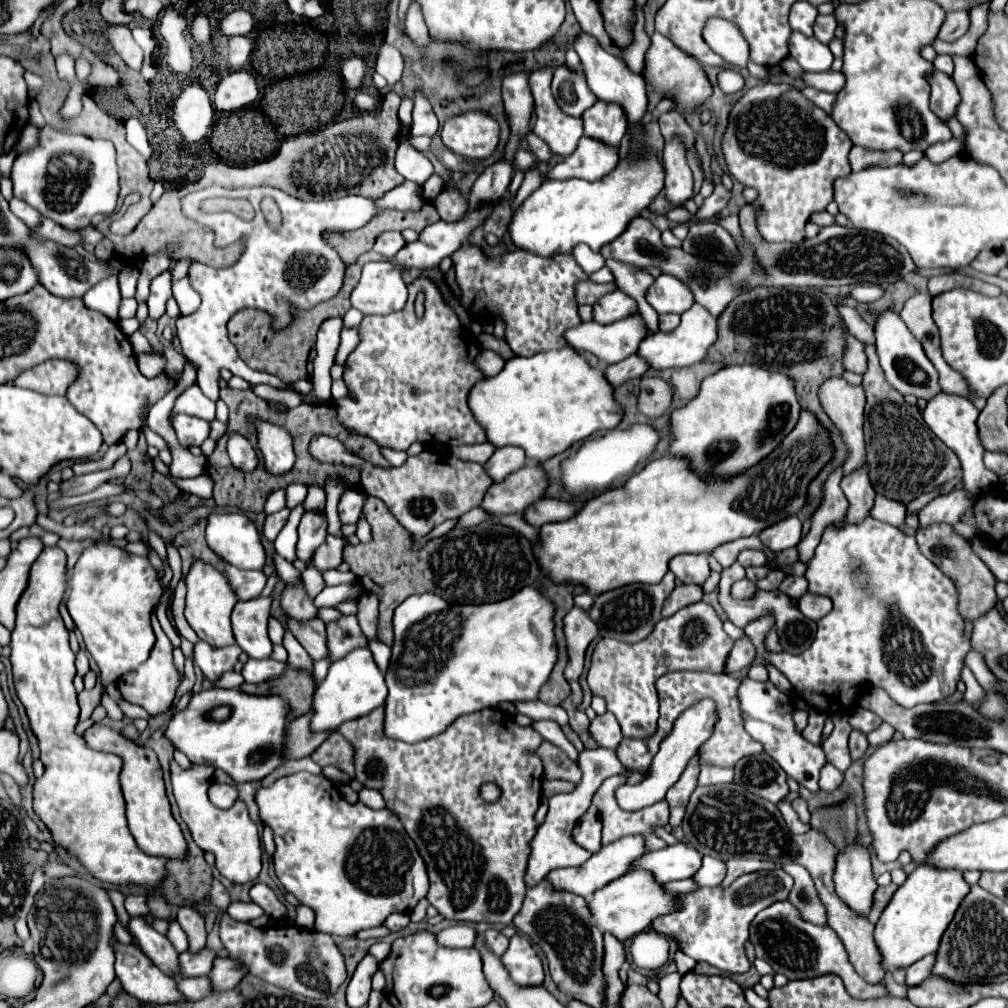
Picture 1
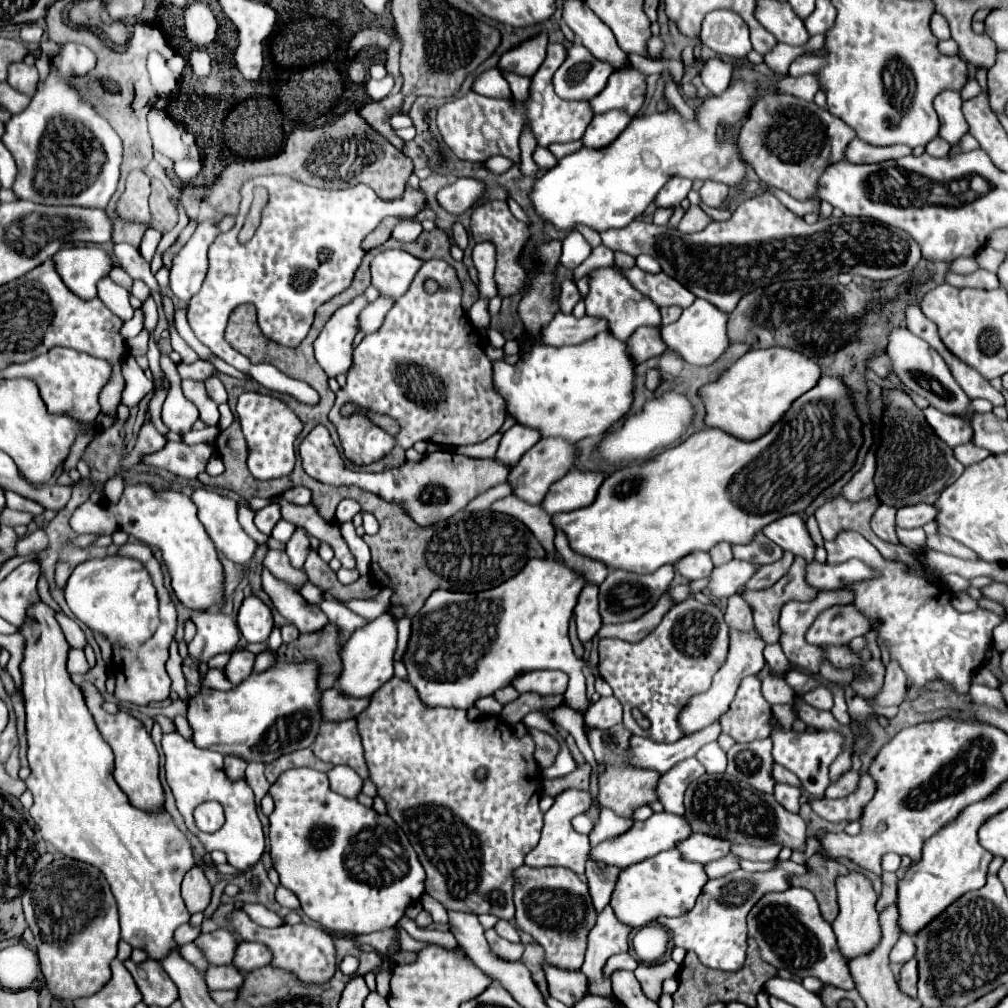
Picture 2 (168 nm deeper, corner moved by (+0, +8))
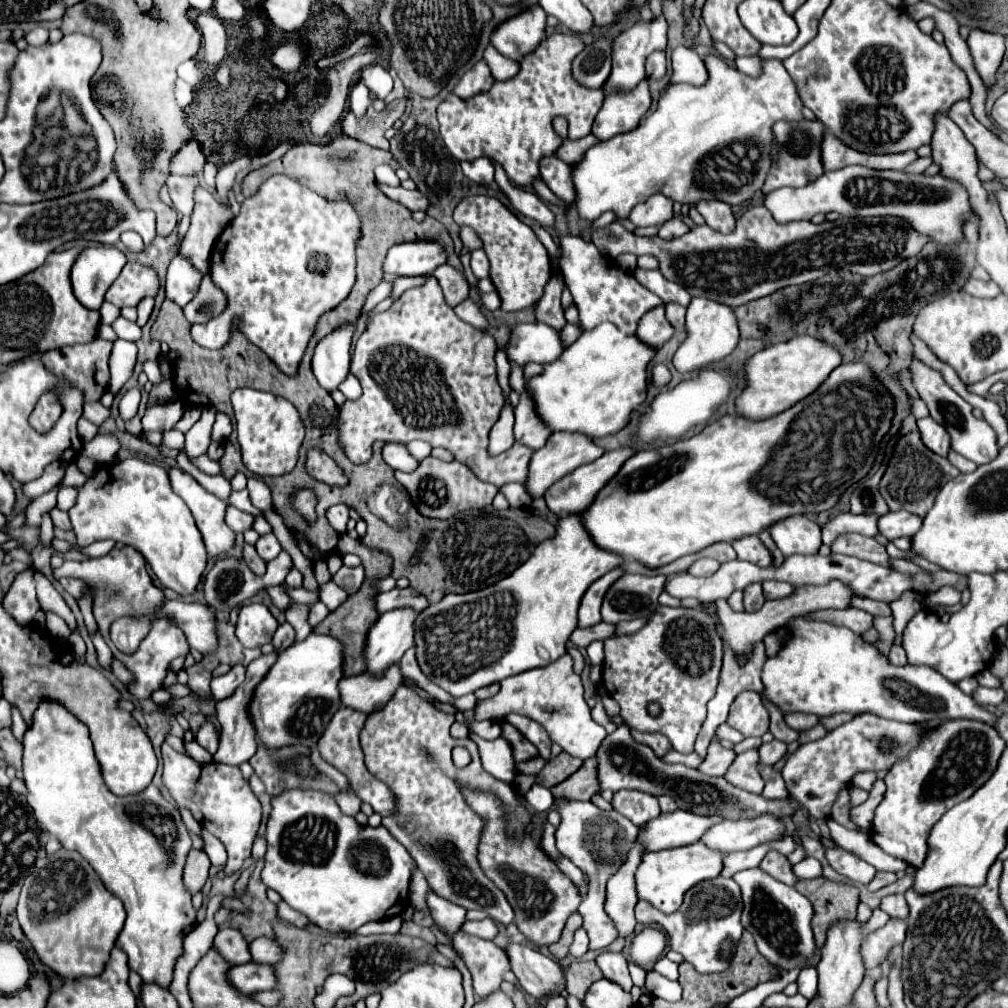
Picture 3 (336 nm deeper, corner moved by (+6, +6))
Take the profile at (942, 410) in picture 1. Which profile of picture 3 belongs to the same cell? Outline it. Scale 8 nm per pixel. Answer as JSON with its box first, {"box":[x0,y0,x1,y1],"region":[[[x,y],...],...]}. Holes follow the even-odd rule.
{"box":[916,417,950,457],"region":[[[932,417],[918,419],[916,423],[918,423],[924,445],[928,449],[932,449],[934,453],[946,457],[948,451],[950,451],[950,435],[948,435],[948,431],[944,431],[944,427],[940,427],[940,423],[936,423]]]}

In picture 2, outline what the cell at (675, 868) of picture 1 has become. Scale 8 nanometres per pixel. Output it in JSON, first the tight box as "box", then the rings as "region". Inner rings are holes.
{"box":[676,833,732,863],"region":[[[692,833],[686,841],[682,841],[682,845],[676,845],[676,847],[690,861],[710,863],[714,859],[728,855],[732,841],[720,839],[720,837],[710,837],[710,835],[704,835],[704,833]]]}

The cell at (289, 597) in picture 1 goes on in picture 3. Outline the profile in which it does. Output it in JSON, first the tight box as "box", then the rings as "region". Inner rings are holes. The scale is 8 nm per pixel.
{"box":[256,535,282,561],"region":[[[264,535],[256,543],[256,551],[264,561],[270,561],[282,551],[282,547],[280,547],[280,543],[278,543],[278,539],[274,535]]]}

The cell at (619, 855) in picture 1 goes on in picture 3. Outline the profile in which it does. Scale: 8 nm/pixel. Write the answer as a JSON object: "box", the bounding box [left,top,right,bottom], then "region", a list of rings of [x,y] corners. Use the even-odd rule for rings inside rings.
{"box":[636,809,720,853],"region":[[[680,809],[662,813],[638,829],[636,843],[642,845],[646,853],[692,845],[704,835],[706,829],[718,821],[720,817],[700,817]]]}

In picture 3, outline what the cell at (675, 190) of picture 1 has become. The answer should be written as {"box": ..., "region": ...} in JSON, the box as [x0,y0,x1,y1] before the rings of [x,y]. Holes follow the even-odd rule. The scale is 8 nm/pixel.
{"box":[630,195,672,227],"region":[[[652,195],[644,205],[636,205],[630,213],[630,221],[636,227],[648,227],[648,225],[662,225],[664,221],[672,219],[672,199],[664,195]]]}

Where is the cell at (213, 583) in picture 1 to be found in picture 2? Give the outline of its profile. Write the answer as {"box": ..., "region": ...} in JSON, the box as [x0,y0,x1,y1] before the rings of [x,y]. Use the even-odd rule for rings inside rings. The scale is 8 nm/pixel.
{"box":[70,483,224,609],"region":[[[148,483],[126,485],[120,501],[116,505],[104,501],[94,504],[91,501],[82,503],[72,519],[70,527],[76,534],[112,535],[114,531],[124,531],[146,545],[154,545],[162,551],[162,559],[172,577],[172,589],[176,597],[190,609],[208,609],[216,607],[222,601],[222,581],[224,569],[218,561],[216,547],[206,533],[204,525],[196,515],[196,505],[184,493],[174,489],[152,489]]]}

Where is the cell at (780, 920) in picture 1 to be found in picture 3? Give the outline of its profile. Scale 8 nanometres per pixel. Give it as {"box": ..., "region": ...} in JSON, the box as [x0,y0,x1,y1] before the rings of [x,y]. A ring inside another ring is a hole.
{"box":[734,869,816,971],"region":[[[744,869],[734,875],[734,881],[742,889],[742,927],[748,929],[758,945],[758,951],[782,971],[792,971],[804,967],[810,957],[816,953],[816,939],[812,933],[812,903],[800,895],[794,887],[788,887],[762,869]]]}

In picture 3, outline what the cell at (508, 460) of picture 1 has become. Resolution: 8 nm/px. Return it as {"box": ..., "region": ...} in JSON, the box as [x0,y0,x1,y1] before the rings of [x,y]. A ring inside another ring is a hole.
{"box":[514,393,550,449],"region":[[[528,393],[520,395],[520,403],[514,409],[516,415],[516,425],[514,425],[514,439],[518,443],[524,443],[530,449],[540,449],[544,447],[546,439],[550,437],[550,429],[544,427],[540,417],[536,415],[532,407],[532,399]]]}

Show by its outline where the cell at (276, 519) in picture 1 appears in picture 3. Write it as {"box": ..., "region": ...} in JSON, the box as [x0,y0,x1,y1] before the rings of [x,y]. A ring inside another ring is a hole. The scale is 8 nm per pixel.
{"box":[226,507,254,533],"region":[[[228,507],[226,509],[226,523],[236,531],[236,533],[244,533],[246,529],[252,529],[254,523],[254,515],[238,511],[236,507]]]}

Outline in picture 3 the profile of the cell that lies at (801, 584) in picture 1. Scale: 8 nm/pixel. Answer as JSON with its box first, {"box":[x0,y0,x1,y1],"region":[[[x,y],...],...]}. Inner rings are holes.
{"box":[770,517,822,557],"region":[[[788,517],[780,519],[770,527],[770,535],[784,557],[794,553],[818,553],[822,539],[820,539],[820,525],[808,517]]]}

